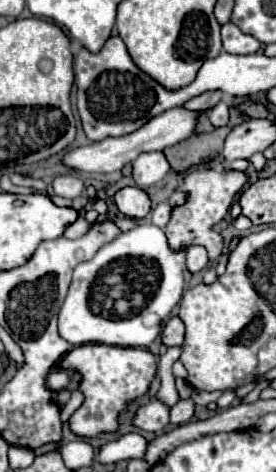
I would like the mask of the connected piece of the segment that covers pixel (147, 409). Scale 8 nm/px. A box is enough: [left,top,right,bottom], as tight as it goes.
[134,399,170,431]

